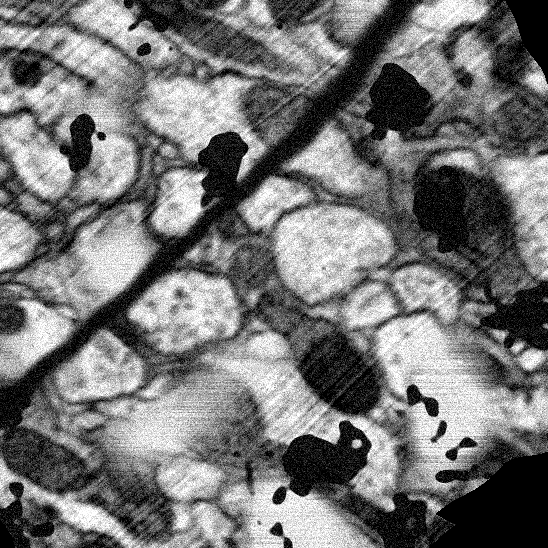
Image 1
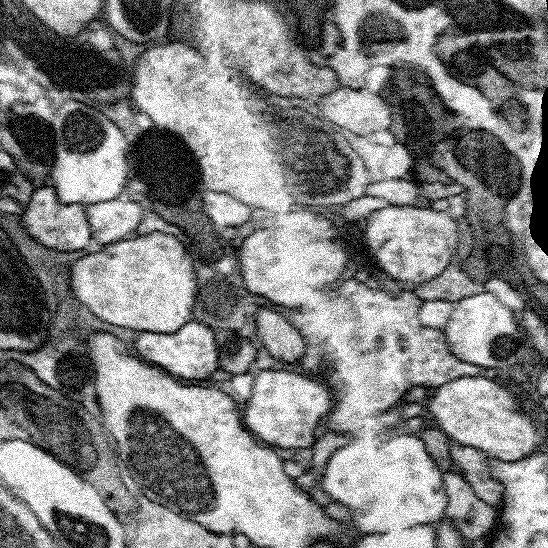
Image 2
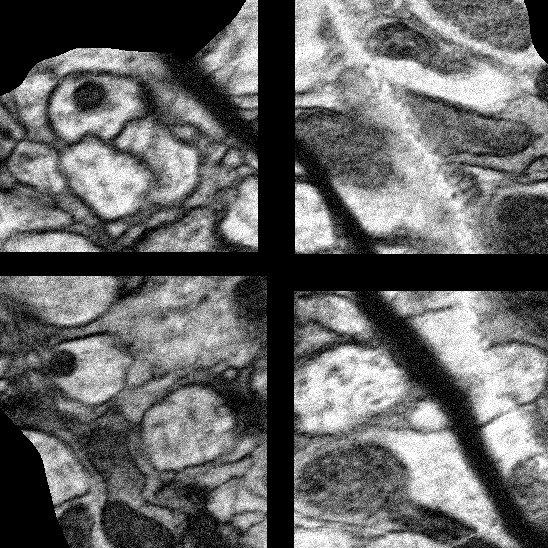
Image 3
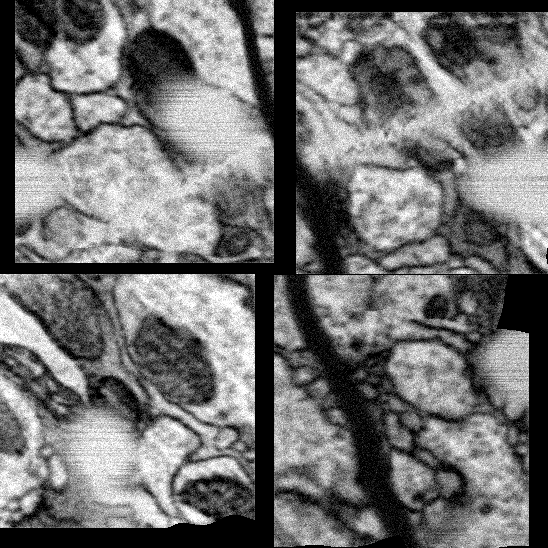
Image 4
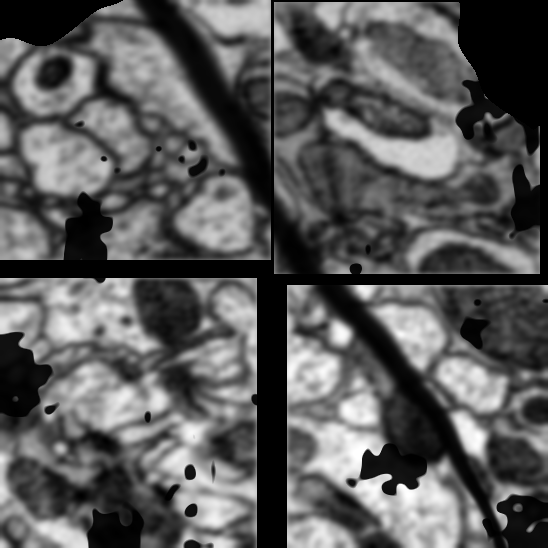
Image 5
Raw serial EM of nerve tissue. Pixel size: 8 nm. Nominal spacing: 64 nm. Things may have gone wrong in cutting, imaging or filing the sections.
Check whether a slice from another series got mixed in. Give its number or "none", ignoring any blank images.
none

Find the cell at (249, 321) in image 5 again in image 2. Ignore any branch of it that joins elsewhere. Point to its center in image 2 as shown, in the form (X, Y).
(287, 346)

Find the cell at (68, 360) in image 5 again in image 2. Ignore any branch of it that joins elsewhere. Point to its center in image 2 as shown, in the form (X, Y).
(455, 283)

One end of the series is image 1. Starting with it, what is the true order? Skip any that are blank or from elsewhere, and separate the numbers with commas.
1, 2, 3, 4, 5

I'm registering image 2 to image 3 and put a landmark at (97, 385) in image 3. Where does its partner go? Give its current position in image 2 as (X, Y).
(479, 312)

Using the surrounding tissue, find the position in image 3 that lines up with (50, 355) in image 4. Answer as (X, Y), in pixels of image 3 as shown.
(431, 82)

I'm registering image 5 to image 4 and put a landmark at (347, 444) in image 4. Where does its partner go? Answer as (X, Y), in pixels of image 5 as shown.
(129, 98)

